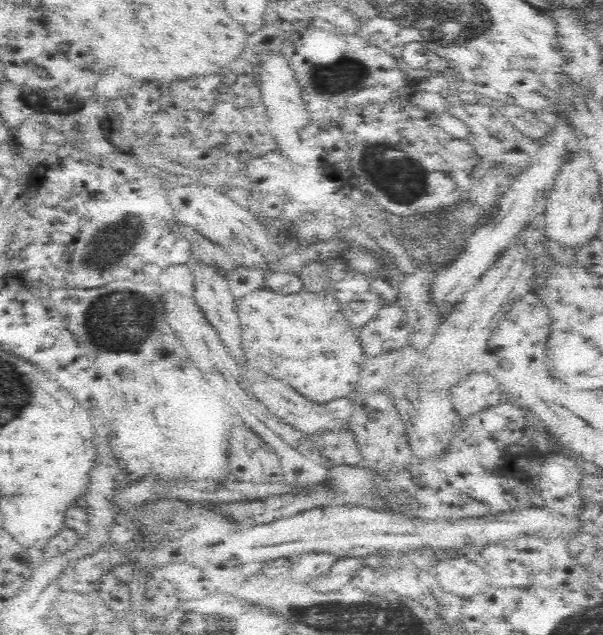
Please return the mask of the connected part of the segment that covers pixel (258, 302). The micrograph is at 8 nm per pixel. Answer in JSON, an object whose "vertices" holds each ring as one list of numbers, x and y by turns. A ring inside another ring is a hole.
{"vertices":[[329,288,324,294,306,291,281,295,269,290,259,290,237,301,239,319,238,335,247,364,262,369,264,373,286,381,301,396,316,405,325,406,337,399,351,399,356,393,365,354,362,344,345,315,340,311,339,300,344,291]]}

